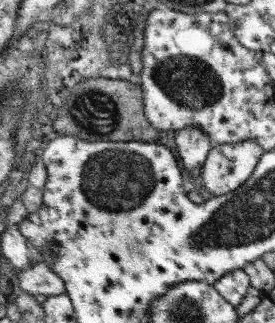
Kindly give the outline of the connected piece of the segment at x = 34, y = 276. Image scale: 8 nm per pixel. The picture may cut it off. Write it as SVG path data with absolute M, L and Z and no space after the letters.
M44 261L38 266L21 269L18 277L21 290L31 295L43 294L47 297L62 293L68 294L64 280Z

